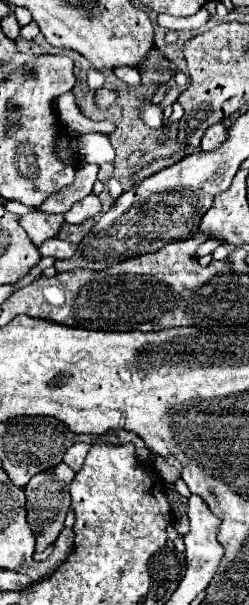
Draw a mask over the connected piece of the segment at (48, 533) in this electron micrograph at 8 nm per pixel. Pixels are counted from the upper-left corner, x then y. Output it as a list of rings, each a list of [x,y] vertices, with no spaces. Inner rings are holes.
[[[62,462],[56,468],[50,468],[48,472],[38,472],[36,476],[32,476],[32,480],[24,488],[26,490],[26,512],[28,512],[32,532],[36,536],[36,552],[44,552],[48,544],[54,544],[60,530],[64,528],[64,518],[70,508],[68,486],[72,478],[74,478],[72,468]]]

